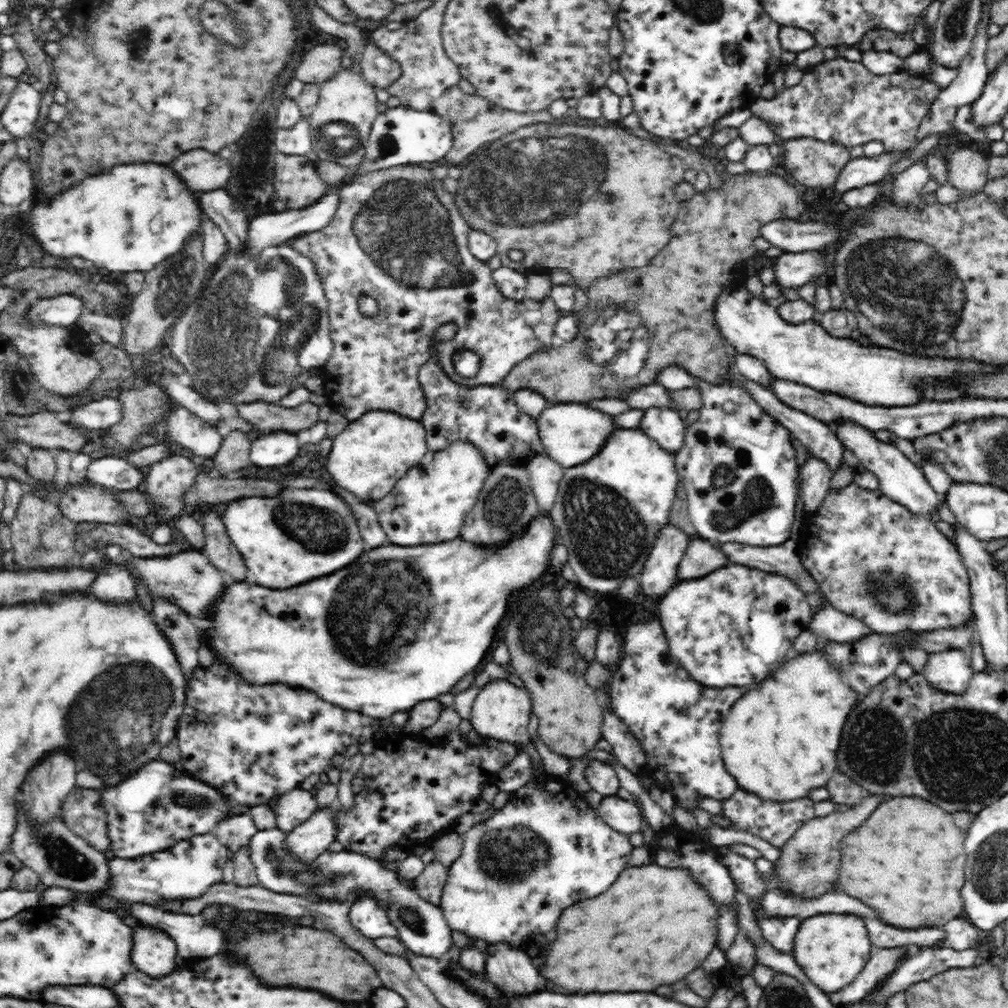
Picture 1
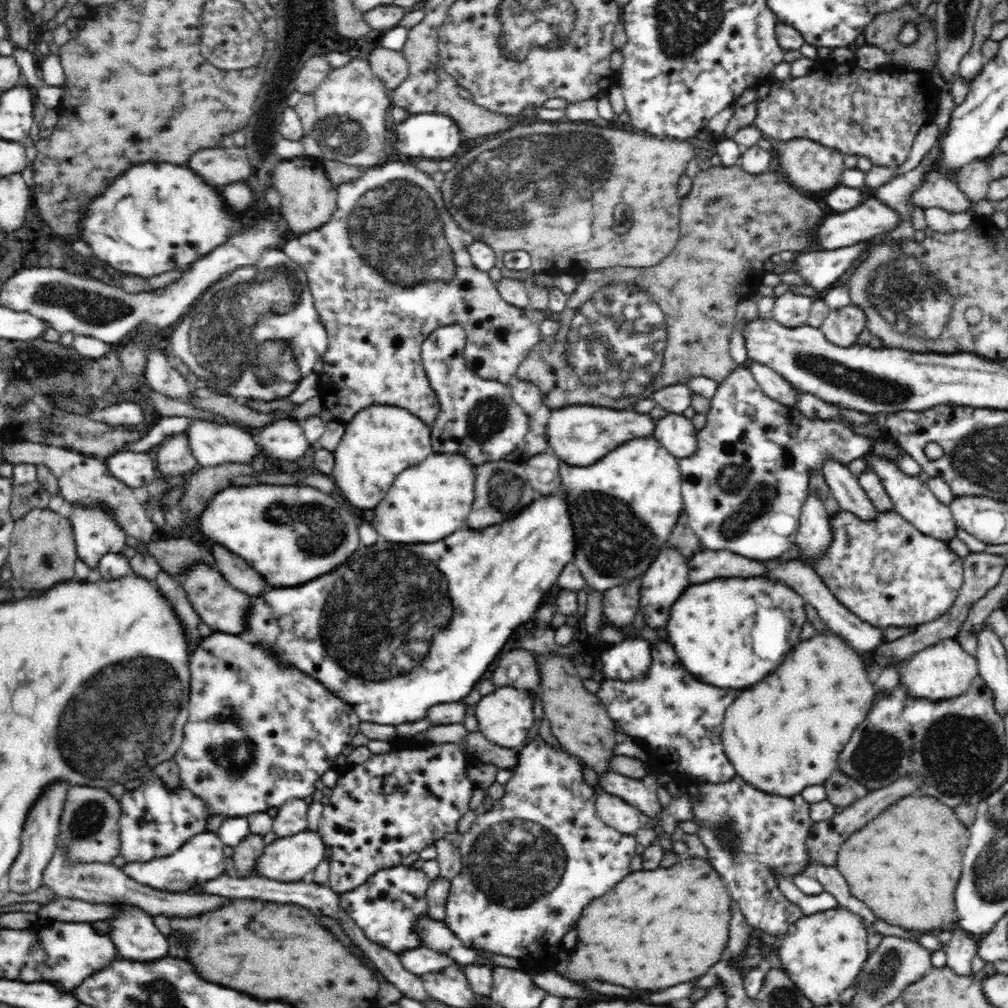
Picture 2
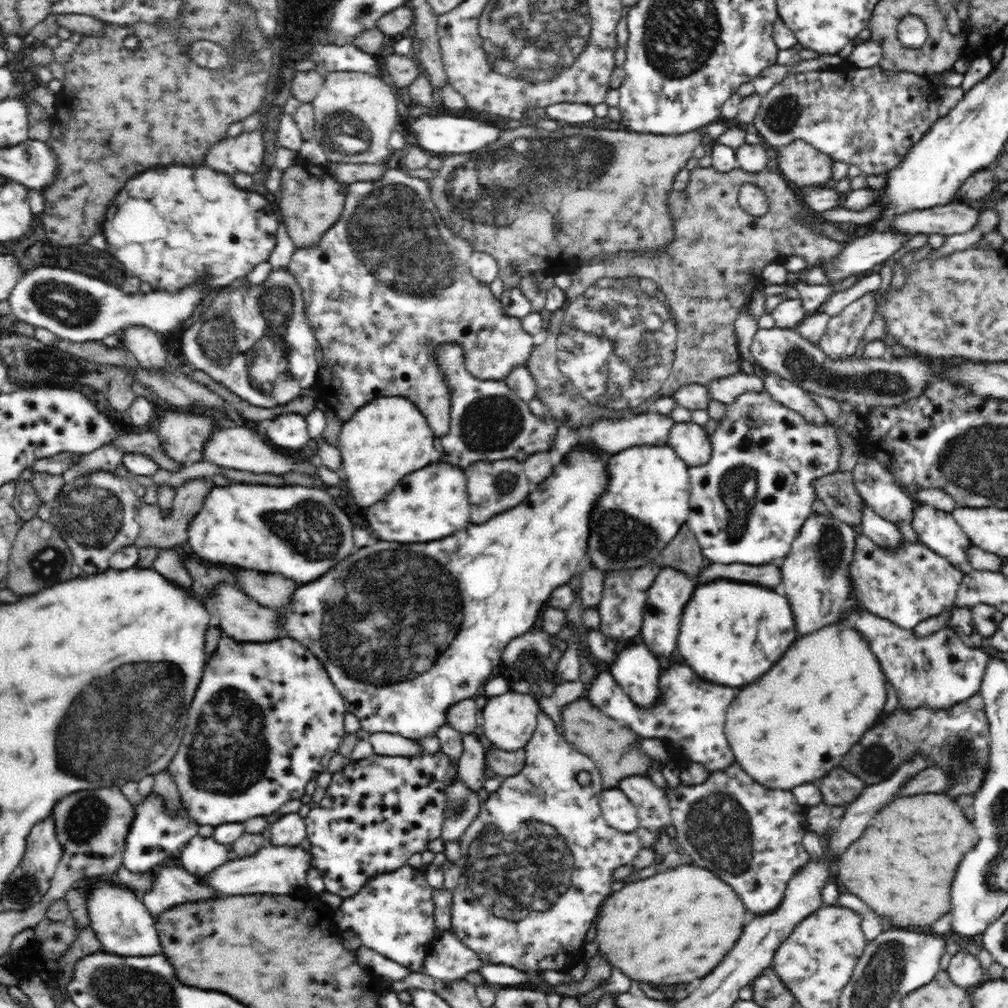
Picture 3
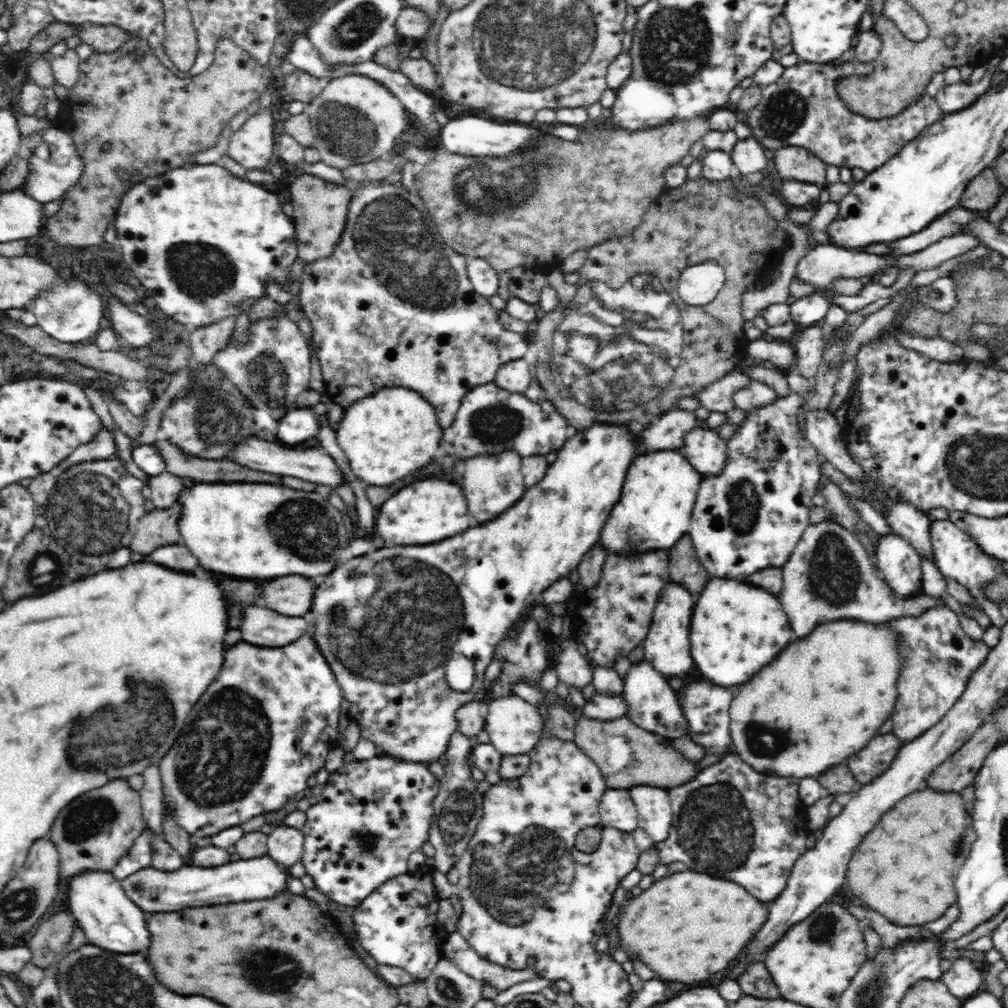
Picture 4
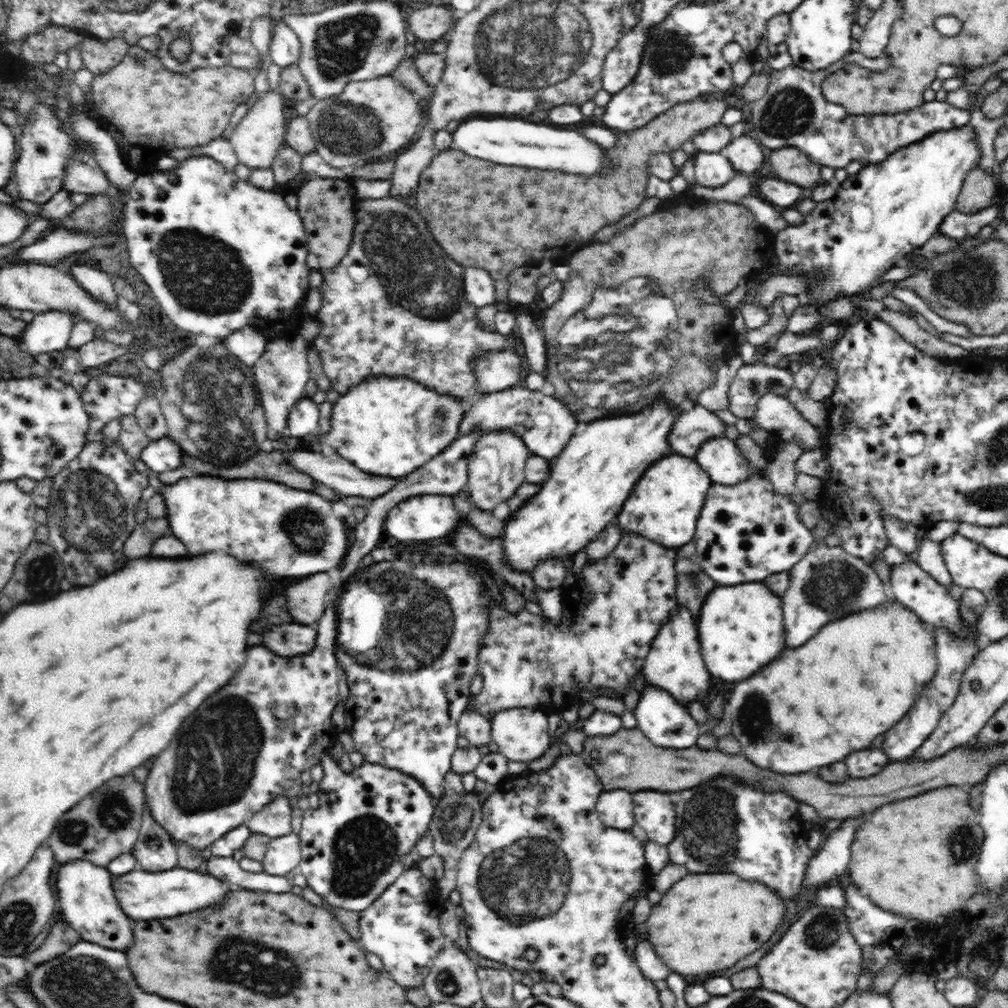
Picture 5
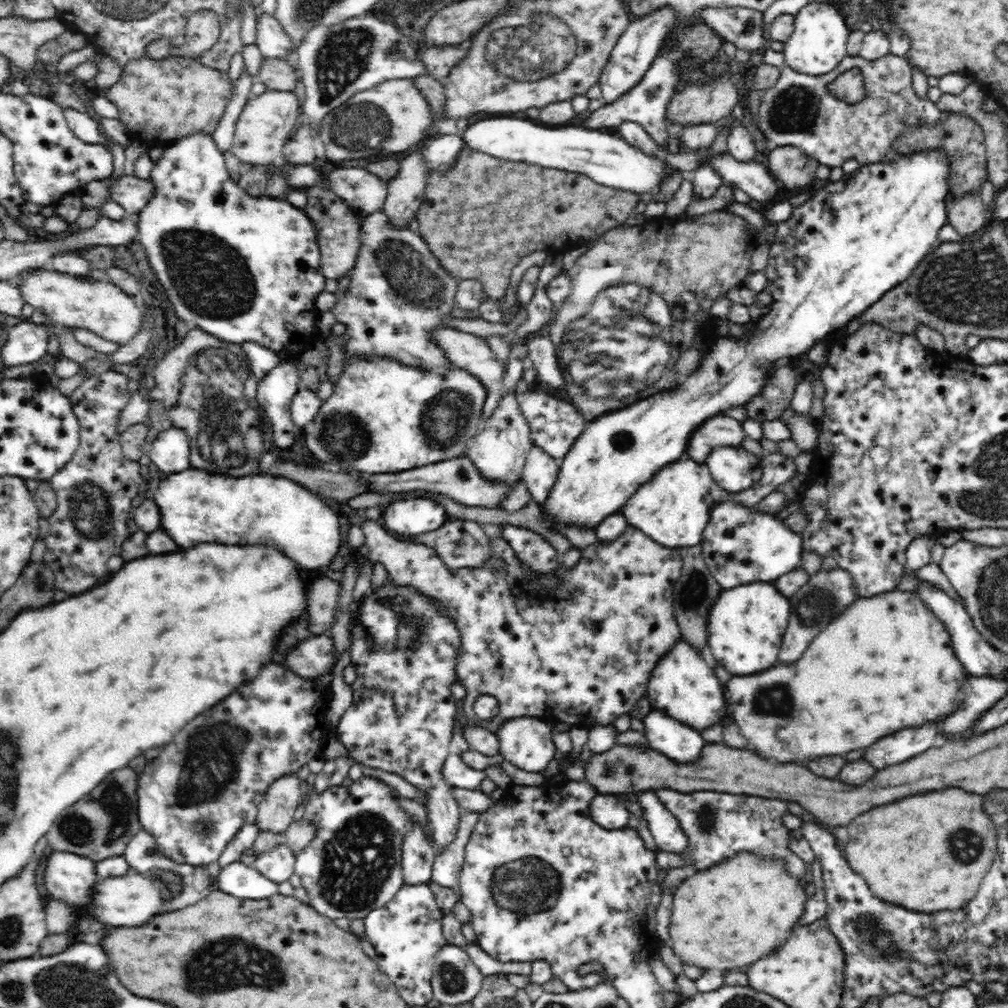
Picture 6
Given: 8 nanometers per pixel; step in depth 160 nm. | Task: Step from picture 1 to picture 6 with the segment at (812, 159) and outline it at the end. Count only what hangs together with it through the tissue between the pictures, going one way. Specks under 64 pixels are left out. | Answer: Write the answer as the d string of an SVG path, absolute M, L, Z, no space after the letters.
M797 146L771 148L768 170L784 189L808 186L814 179L818 161L811 160Z

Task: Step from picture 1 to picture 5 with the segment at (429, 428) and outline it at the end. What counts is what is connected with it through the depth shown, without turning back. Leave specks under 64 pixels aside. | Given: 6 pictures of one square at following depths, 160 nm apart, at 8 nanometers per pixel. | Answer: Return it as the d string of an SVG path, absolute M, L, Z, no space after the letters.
M526 386L522 388L511 387L497 393L484 396L480 402L476 402L460 425L460 434L464 437L474 428L482 428L482 432L504 432L510 429L516 433L525 443L531 454L536 454L546 459L556 458L566 443L581 428L581 425L569 408L553 395L544 395L540 390L530 390Z

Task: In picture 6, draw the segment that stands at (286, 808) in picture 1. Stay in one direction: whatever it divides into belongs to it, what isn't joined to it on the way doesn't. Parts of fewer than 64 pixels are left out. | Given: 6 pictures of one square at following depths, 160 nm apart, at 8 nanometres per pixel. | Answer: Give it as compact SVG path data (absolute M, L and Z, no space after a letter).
M278 845L272 850L256 854L252 864L262 876L272 880L277 885L286 882L295 873L296 856L290 847Z

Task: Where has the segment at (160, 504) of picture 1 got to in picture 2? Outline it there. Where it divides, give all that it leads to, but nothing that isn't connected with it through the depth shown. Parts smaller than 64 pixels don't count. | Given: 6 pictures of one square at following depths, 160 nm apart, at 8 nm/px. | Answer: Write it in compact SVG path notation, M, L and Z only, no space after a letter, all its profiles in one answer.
M186 432L166 436L166 440L158 446L156 464L163 477L180 476L200 466L193 455Z

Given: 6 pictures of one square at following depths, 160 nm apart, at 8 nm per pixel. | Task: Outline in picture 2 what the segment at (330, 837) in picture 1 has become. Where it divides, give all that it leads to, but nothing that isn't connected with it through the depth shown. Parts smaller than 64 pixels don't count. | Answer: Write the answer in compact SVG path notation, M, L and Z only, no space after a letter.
M317 832L278 837L264 847L252 876L291 883L302 881L324 859L324 843Z

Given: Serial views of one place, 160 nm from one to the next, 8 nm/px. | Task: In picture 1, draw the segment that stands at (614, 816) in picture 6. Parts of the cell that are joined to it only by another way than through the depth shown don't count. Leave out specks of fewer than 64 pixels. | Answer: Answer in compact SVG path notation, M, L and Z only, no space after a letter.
M607 796L596 809L599 818L621 834L629 836L642 830L641 808L628 800L618 796Z

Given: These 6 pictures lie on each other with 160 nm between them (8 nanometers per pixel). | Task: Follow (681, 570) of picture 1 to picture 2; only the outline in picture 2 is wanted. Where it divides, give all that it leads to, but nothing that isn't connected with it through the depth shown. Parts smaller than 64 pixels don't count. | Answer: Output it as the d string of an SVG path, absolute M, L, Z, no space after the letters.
M700 550L694 554L694 558L688 561L690 582L708 582L710 578L750 578L750 574L762 574L766 576L767 569L764 568L760 561L746 560L734 551L728 550Z

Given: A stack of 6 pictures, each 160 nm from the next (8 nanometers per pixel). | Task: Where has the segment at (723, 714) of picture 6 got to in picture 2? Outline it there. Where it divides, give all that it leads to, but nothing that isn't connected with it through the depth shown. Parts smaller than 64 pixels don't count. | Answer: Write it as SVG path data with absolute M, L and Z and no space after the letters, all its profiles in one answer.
M676 547L662 548L655 560L650 563L648 570L641 575L641 586L639 590L640 606L642 607L643 620L650 633L654 634L654 628L666 628L666 618L670 618L670 608L676 600L678 594L690 586L688 582L689 568L684 556Z

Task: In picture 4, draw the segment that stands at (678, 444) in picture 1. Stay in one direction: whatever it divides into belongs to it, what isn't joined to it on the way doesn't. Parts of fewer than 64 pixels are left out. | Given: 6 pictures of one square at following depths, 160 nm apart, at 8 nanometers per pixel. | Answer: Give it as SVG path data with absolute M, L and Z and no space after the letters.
M696 427L683 438L690 464L703 475L718 475L727 465L726 439L715 429Z

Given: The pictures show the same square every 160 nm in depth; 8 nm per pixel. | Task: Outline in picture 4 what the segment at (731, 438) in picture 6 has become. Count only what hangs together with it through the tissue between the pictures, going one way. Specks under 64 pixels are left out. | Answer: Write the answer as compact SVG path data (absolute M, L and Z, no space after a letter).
M682 408L672 409L672 412L664 414L660 418L658 424L642 430L642 434L640 434L642 444L646 448L652 448L652 452L675 450L682 456L686 456L683 438L698 427L699 420L692 411L682 410Z

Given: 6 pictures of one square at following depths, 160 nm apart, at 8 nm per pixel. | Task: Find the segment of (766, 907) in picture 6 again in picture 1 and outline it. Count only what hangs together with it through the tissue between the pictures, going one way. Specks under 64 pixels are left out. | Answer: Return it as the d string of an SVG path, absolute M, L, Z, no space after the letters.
M653 863L641 867L630 867L622 871L608 892L578 902L564 910L556 938L548 948L544 974L566 990L582 992L610 992L610 990L646 990L652 992L658 986L674 984L698 968L714 947L717 946L718 917L720 906L716 905L703 884L687 871L668 870Z

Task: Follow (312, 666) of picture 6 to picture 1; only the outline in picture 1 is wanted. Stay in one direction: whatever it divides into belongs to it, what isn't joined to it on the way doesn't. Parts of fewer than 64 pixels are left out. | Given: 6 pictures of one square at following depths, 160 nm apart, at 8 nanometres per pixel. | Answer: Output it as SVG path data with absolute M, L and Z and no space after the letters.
M196 550L179 551L173 556L138 558L138 560L130 559L130 561L134 562L132 574L146 582L154 600L173 602L199 620L207 617L211 603L219 597L218 594L222 594L222 586L226 586L228 582L228 576L214 567L206 555Z

